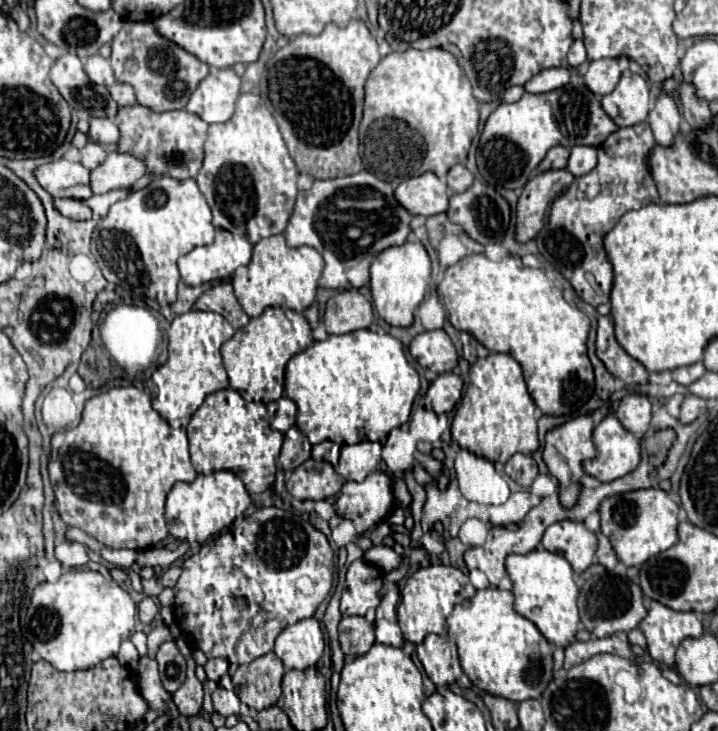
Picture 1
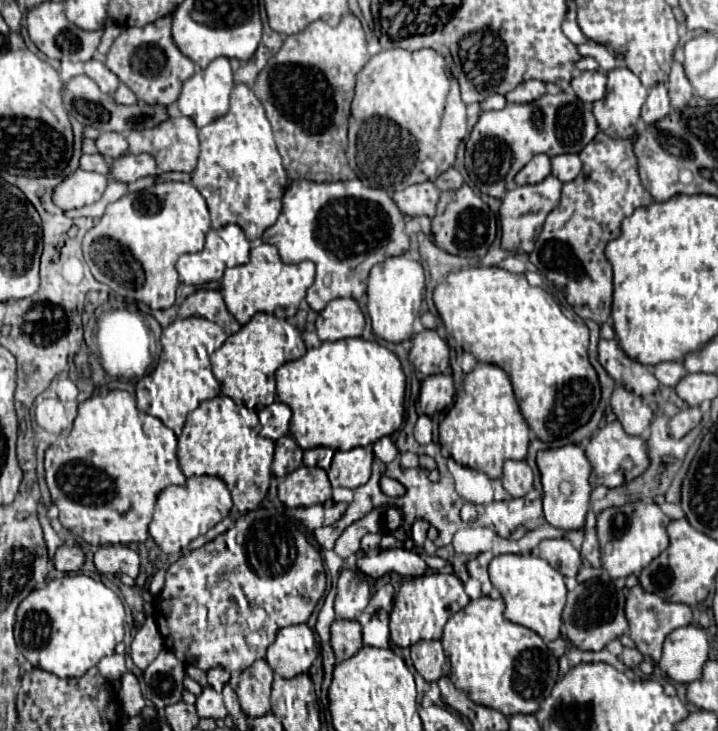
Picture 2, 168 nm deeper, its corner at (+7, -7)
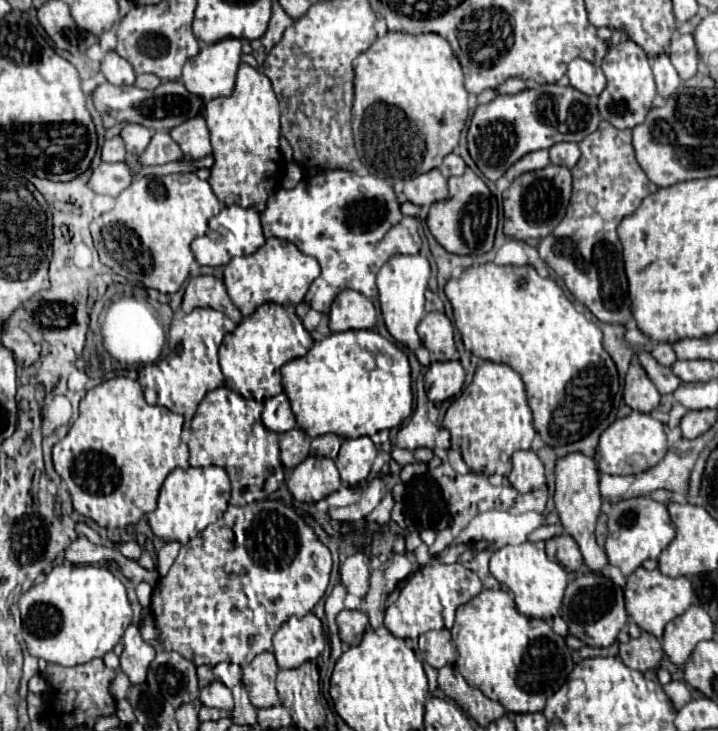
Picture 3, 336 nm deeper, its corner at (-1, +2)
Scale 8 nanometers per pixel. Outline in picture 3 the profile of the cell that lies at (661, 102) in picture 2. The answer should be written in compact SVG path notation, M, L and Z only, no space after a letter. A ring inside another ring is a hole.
M665 52L665 54L657 56L657 58L653 58L651 66L653 66L653 76L655 76L655 82L657 82L657 92L659 92L659 96L661 96L661 98L671 96L671 94L679 88L681 78L679 78L675 66L673 66L671 60L669 60L669 54Z

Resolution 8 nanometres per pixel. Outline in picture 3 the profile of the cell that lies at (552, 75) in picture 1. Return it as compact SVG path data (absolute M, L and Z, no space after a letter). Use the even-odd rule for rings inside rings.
M509 78L507 82L499 84L499 86L495 88L495 92L497 92L497 94L517 94L519 90L525 90L525 88L527 88L527 82L519 80L519 78Z

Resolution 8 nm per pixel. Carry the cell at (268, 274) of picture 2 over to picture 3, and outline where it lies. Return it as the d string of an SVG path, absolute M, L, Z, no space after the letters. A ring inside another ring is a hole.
M269 238L255 254L231 258L231 262L225 266L223 282L227 286L233 304L241 310L243 318L247 318L265 302L275 302L283 306L299 304L317 276L319 264L313 256L299 252L299 248L291 242Z

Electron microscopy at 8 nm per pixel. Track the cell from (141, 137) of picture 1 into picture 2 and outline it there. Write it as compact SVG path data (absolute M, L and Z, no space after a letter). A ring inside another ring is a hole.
M177 117L177 119L167 119L159 123L153 129L143 129L143 131L129 131L125 133L125 139L129 143L129 153L139 155L147 153L155 159L159 171L181 171L181 173L193 173L197 167L197 157L199 157L199 139L197 139L199 129L191 119L187 117Z

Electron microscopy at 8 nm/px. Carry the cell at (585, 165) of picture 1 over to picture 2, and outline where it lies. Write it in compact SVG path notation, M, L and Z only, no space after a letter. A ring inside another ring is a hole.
M555 155L555 157L551 157L551 165L553 165L551 173L557 179L561 179L563 183L573 181L581 171L579 155Z

